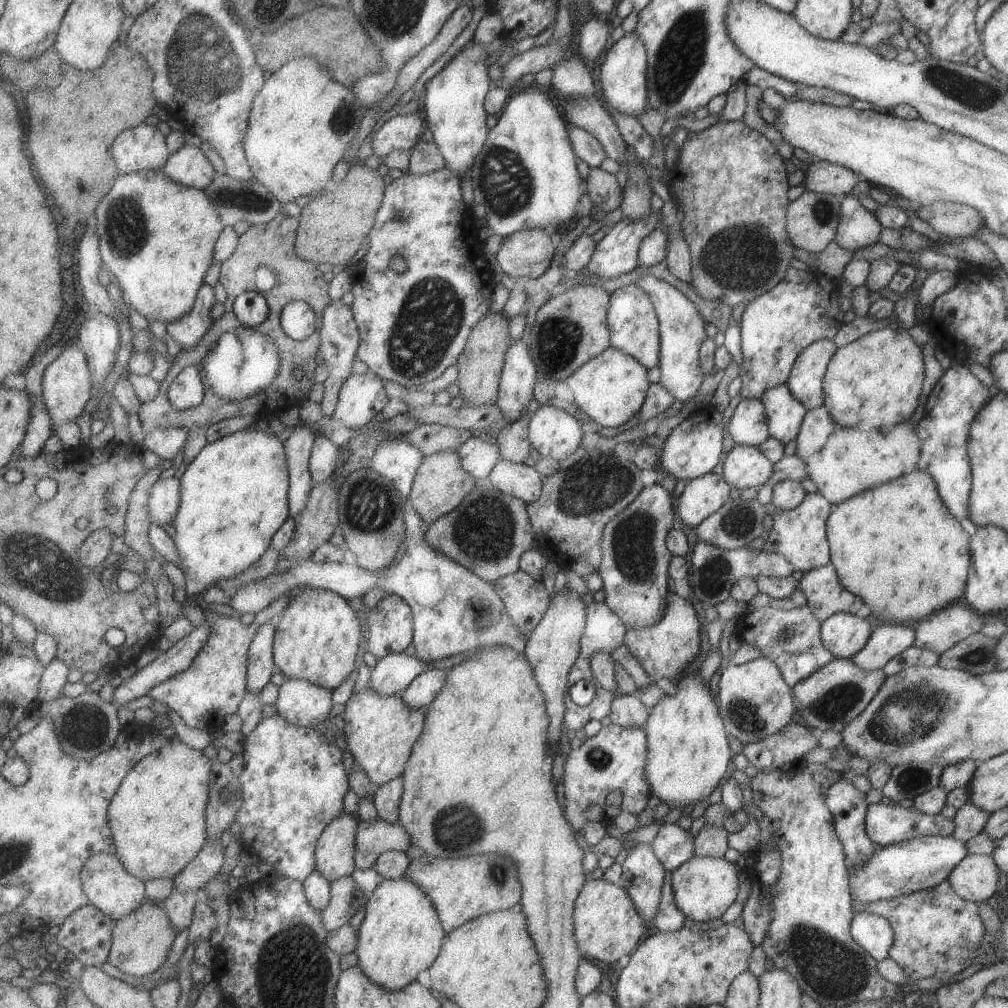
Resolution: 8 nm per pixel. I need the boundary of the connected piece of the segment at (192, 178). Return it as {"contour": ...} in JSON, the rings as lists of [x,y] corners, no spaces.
{"contour":[[[185,145],[171,154],[163,170],[177,182],[203,190],[206,190],[216,177],[213,162],[200,147],[194,145]]]}

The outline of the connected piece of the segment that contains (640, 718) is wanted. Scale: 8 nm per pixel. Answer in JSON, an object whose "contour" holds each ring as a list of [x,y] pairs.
{"contour":[[[637,694],[617,695],[610,706],[606,722],[623,728],[643,729],[649,716],[649,709],[642,704]]]}

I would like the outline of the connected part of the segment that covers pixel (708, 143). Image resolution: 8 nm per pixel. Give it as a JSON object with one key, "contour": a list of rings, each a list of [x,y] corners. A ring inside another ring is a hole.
{"contour":[[[719,121],[687,136],[679,148],[667,188],[672,200],[683,212],[680,228],[688,244],[691,259],[687,283],[703,300],[727,304],[730,308],[748,303],[773,288],[789,268],[792,244],[786,233],[787,183],[786,162],[777,148],[761,133],[741,121]],[[777,246],[787,246],[787,258],[778,258]]]}

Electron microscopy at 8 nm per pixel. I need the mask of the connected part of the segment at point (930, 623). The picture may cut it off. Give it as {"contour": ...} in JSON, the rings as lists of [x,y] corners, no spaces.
{"contour":[[[962,601],[953,603],[920,619],[912,645],[940,655],[971,633],[977,633],[983,626],[981,618]]]}

